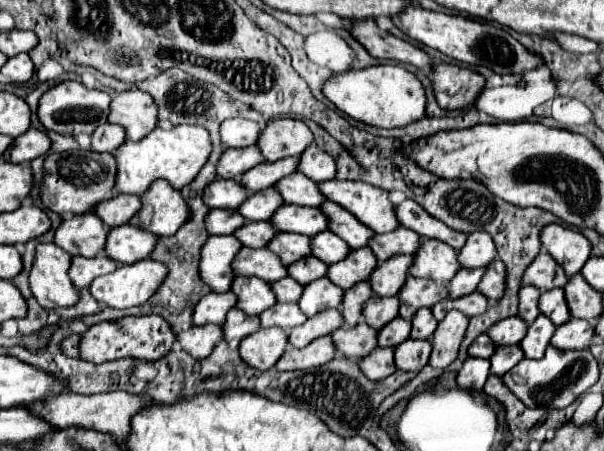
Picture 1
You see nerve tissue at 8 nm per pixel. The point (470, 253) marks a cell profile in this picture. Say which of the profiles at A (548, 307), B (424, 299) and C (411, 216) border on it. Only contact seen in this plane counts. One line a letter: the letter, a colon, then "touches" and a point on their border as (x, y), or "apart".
A: apart
B: apart
C: touches (464, 243)

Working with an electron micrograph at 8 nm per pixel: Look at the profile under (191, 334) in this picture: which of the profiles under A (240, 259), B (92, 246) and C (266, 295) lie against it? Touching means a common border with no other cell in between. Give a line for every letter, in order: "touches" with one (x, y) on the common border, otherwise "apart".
A: apart
B: apart
C: apart

